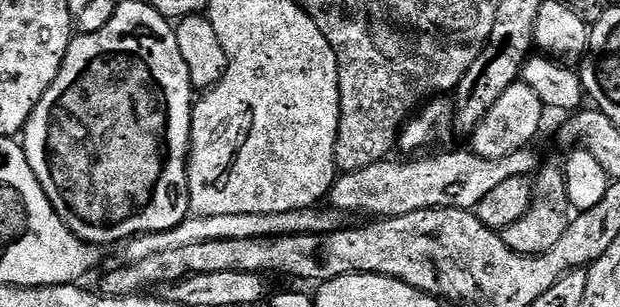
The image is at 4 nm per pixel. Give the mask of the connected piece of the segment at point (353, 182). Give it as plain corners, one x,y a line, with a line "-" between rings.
527,147
520,151
512,151
512,155
504,155
496,159
484,159
472,151
466,151
466,153
438,153
435,157
419,156
417,159
402,159
406,161
394,161
395,159
377,161
360,171
342,173
330,188
328,201
335,209
343,211
363,209
364,212
370,213
366,215
373,215
378,219
408,215
412,211
421,209
469,209
474,211
477,210
480,199
484,199
484,195
491,193
499,183
504,183
507,179
531,176
530,172
538,165
538,157
532,150
533,148

